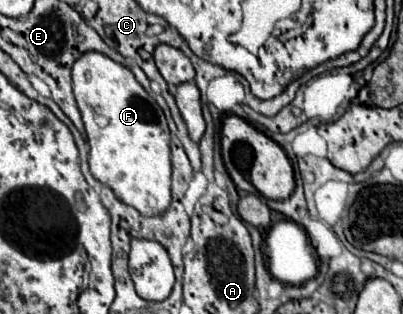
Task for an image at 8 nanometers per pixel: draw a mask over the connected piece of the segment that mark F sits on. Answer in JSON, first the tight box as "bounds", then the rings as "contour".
{"bounds":[73,52,171,216],"contour":[[[85,52],[73,64],[73,94],[83,116],[89,150],[89,166],[91,174],[105,186],[113,190],[113,194],[133,206],[143,216],[163,216],[171,204],[171,138],[167,120],[159,104],[143,90],[133,72],[111,58],[99,52]]]}

